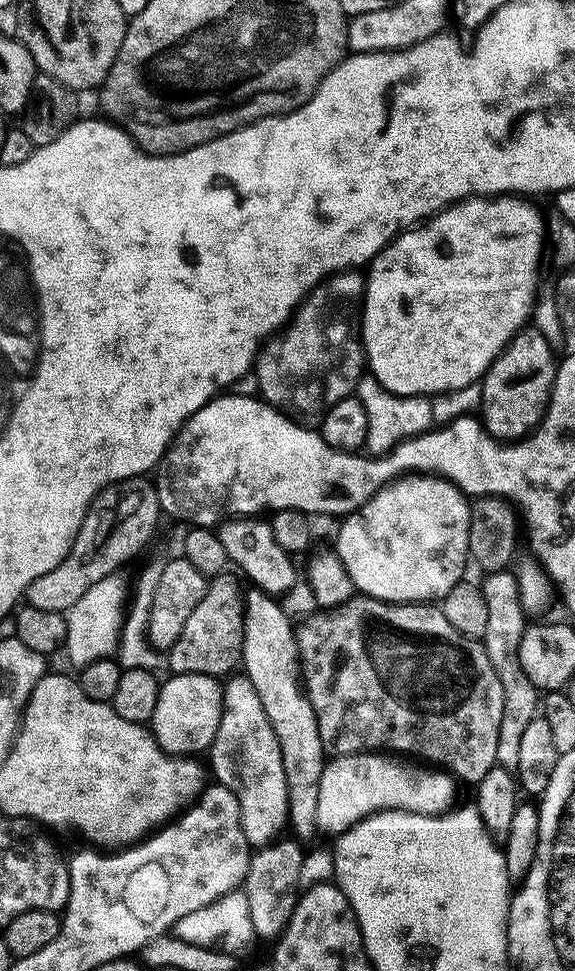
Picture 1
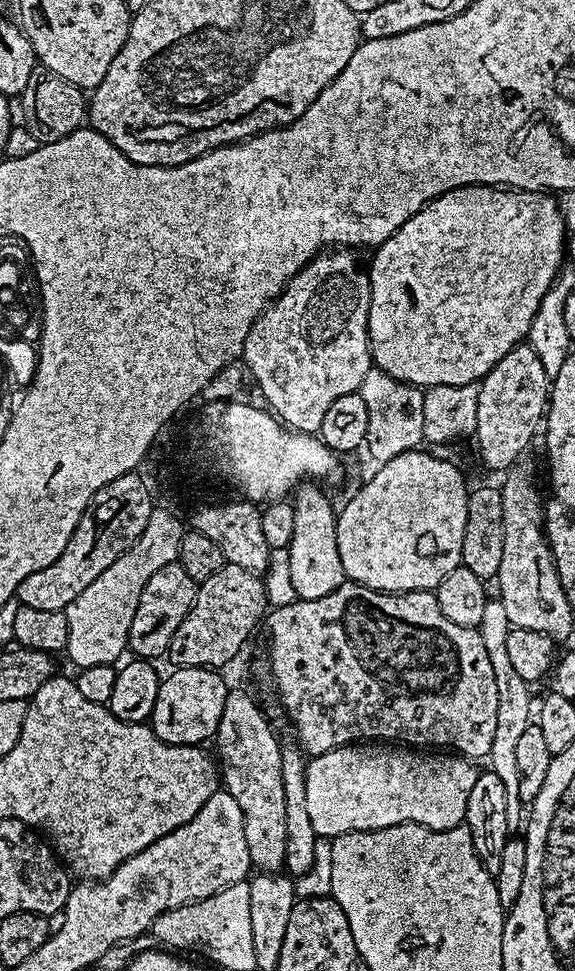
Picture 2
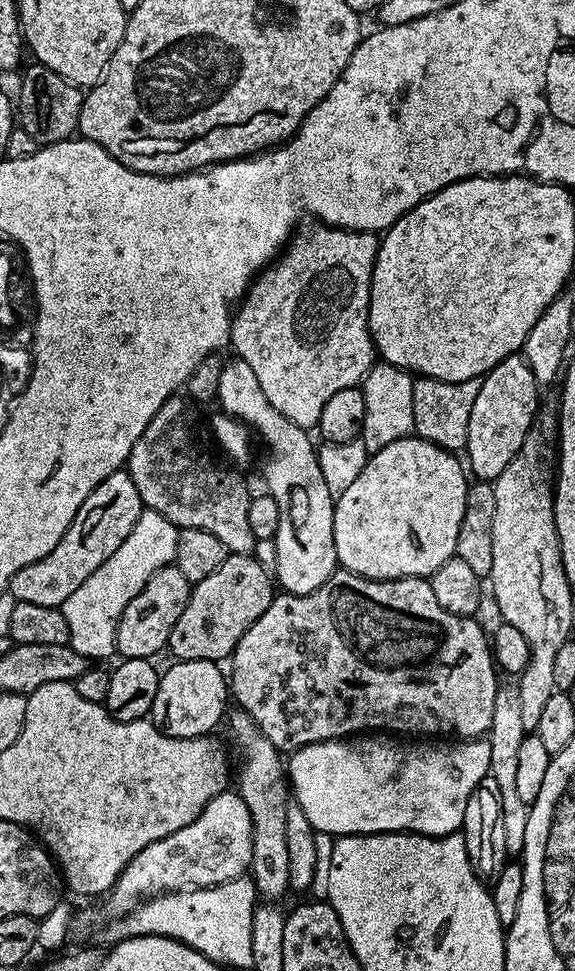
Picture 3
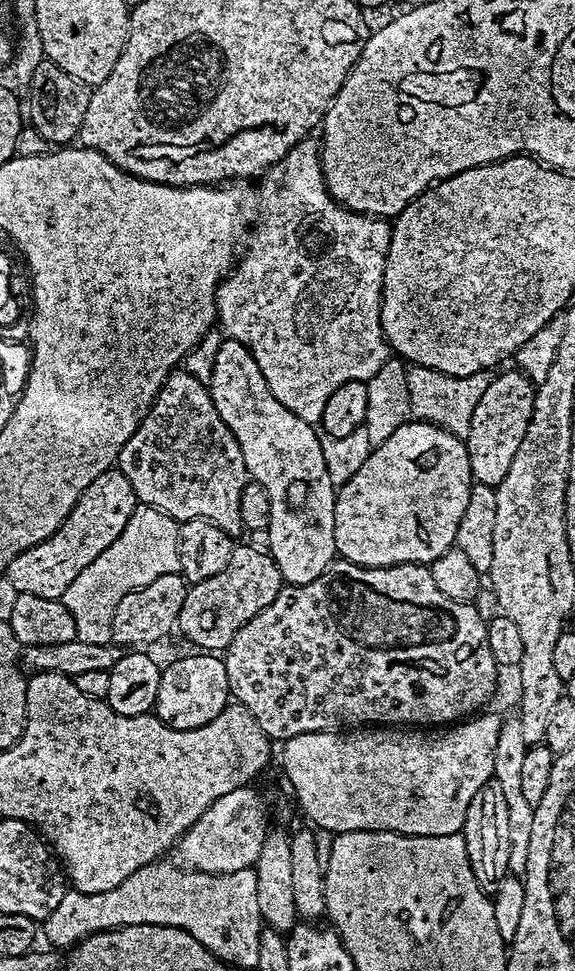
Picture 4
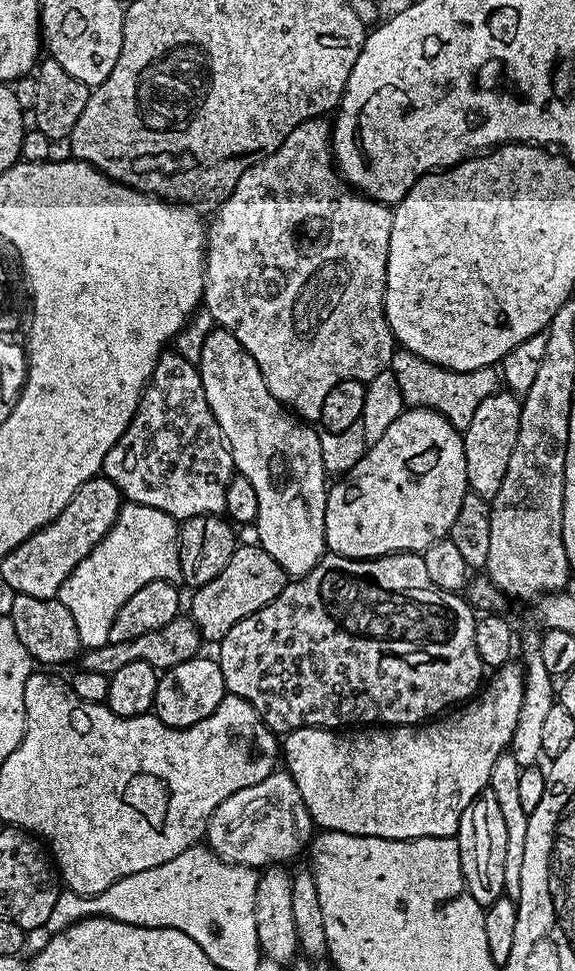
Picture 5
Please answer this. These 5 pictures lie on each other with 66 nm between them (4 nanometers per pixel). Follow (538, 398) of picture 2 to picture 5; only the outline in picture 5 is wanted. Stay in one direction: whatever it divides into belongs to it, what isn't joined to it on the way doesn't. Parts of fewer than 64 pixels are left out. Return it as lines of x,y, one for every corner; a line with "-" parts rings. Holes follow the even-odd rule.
499,390
483,399
474,413
474,418
462,432
466,450
466,474
468,487
473,493
485,498
492,498
502,486
510,461
518,441
519,414
521,401
507,390

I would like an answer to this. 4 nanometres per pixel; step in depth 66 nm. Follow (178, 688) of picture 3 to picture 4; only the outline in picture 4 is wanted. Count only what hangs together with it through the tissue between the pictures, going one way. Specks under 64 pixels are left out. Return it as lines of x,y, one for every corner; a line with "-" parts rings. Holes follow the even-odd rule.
192,654
165,667
158,682
158,698
154,715
168,728
174,730
194,730
198,726
206,726
224,708
229,707
230,693
228,679
224,669
224,661
216,654

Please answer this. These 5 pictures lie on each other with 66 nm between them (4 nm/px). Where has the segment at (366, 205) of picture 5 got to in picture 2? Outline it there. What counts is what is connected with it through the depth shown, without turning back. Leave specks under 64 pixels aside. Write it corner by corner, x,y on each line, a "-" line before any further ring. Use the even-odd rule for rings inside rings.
343,246
315,256
298,274
290,278
280,295
265,308
246,334
242,360
248,364
251,379
264,395
263,403
287,427
309,434
319,433
326,410
342,394
359,392
363,378
374,366
372,345
368,343
368,311
372,283
368,268
360,265
355,251

